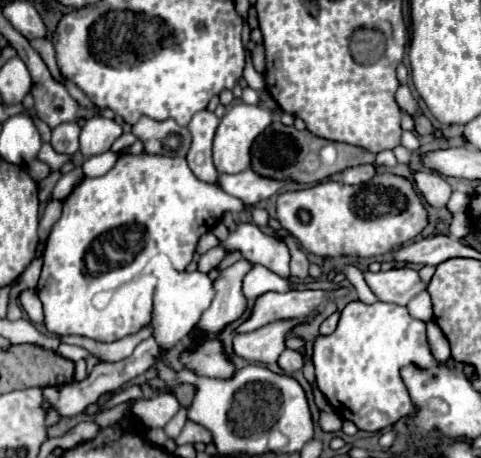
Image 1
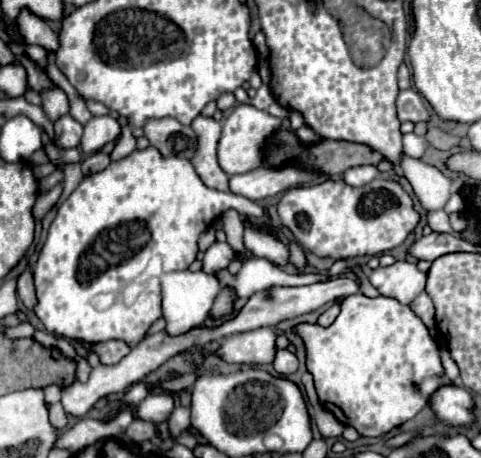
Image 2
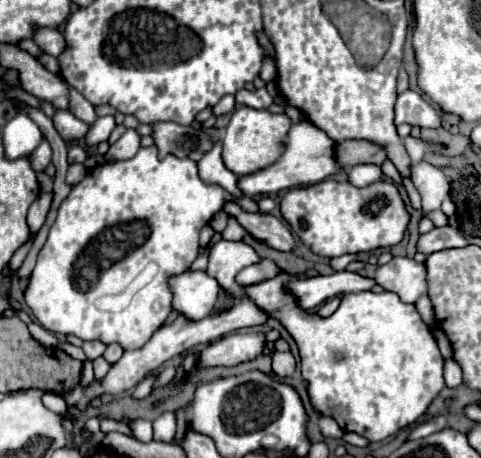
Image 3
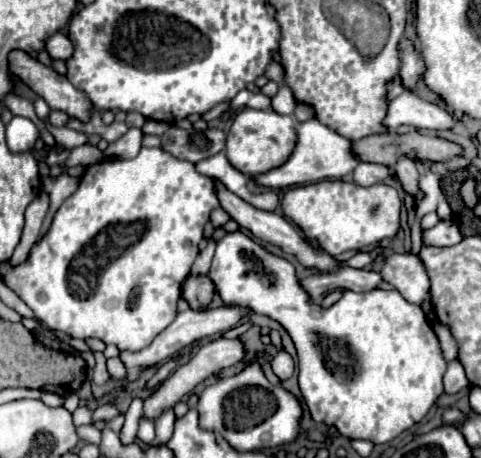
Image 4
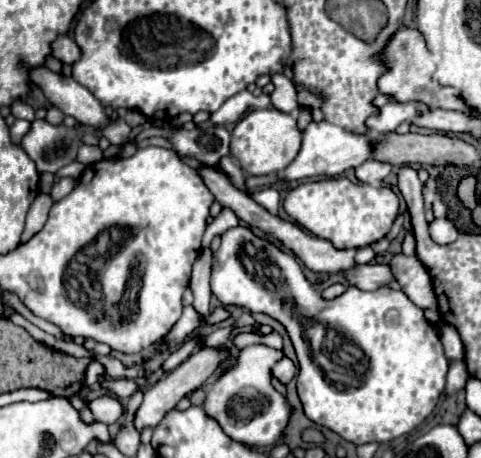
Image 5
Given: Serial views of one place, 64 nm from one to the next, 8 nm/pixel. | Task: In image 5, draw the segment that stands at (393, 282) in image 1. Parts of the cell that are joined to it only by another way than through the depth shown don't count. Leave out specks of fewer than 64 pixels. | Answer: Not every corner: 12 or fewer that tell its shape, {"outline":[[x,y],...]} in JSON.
{"outline":[[416,256],[390,264],[402,292],[422,310],[438,310],[432,280]]}

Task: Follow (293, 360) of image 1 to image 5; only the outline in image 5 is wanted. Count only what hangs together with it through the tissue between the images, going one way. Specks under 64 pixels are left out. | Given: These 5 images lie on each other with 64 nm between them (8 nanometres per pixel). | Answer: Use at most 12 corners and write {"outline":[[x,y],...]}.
{"outline":[[282,356],[272,374],[280,382],[290,382],[296,376],[296,366]]}

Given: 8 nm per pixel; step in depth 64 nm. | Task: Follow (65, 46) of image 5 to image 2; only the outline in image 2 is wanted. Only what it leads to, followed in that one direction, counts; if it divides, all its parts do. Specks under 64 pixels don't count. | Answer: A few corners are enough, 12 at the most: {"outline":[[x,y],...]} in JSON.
{"outline":[[22,8],[16,26],[26,44],[58,50],[58,34],[34,12]]}

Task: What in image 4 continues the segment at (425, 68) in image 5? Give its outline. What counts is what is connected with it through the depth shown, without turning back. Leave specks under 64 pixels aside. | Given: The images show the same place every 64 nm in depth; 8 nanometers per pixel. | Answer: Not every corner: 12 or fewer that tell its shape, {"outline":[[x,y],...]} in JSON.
{"outline":[[400,42],[404,86],[422,78],[424,62],[412,42]]}

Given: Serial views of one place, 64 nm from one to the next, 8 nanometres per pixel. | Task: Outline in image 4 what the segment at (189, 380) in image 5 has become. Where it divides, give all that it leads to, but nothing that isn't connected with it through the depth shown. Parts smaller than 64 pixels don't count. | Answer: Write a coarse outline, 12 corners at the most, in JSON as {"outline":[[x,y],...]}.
{"outline":[[214,338],[146,402],[156,420],[198,382],[246,358],[238,338]]}

